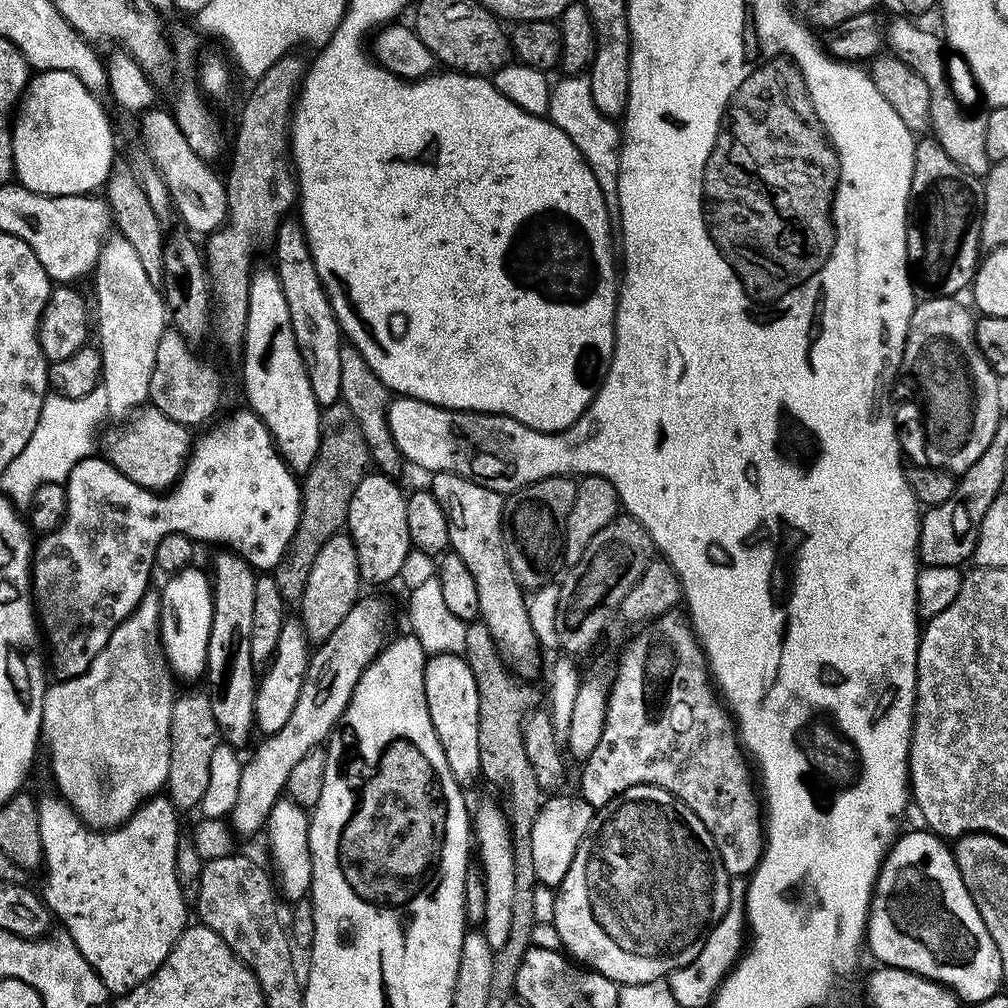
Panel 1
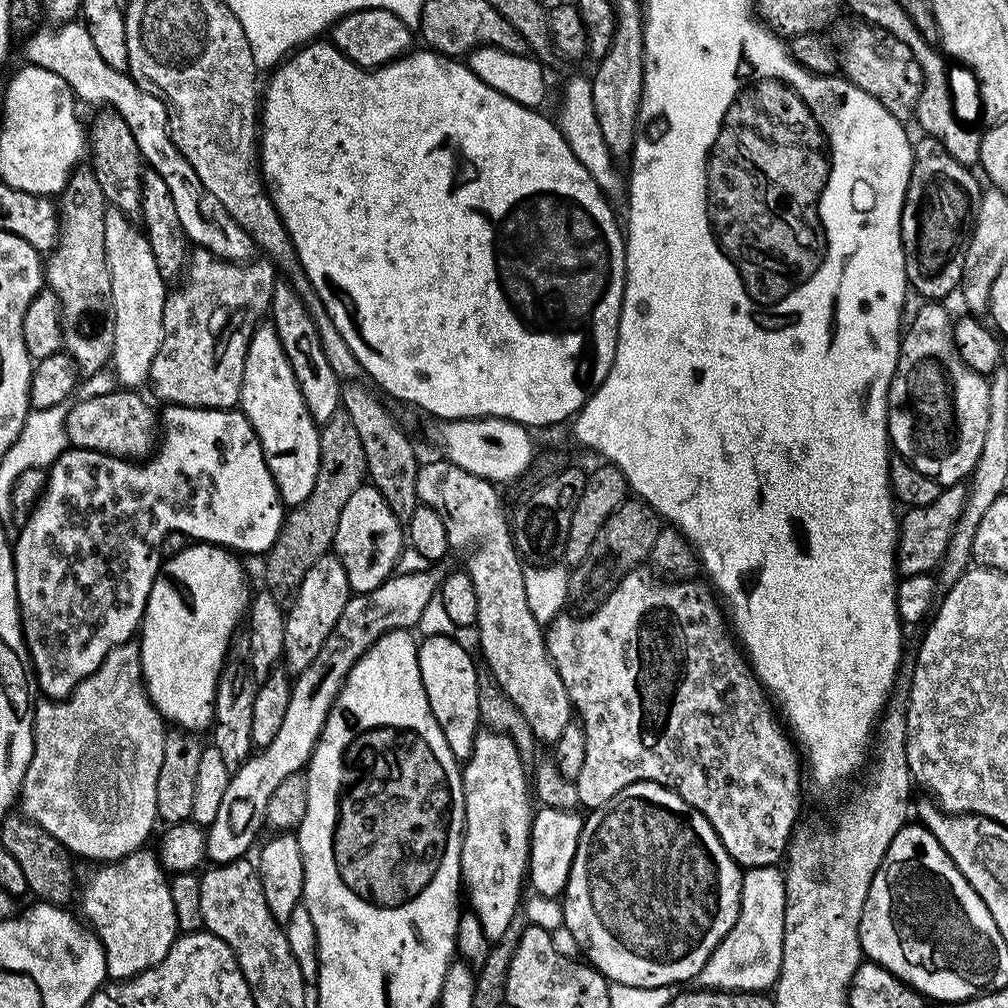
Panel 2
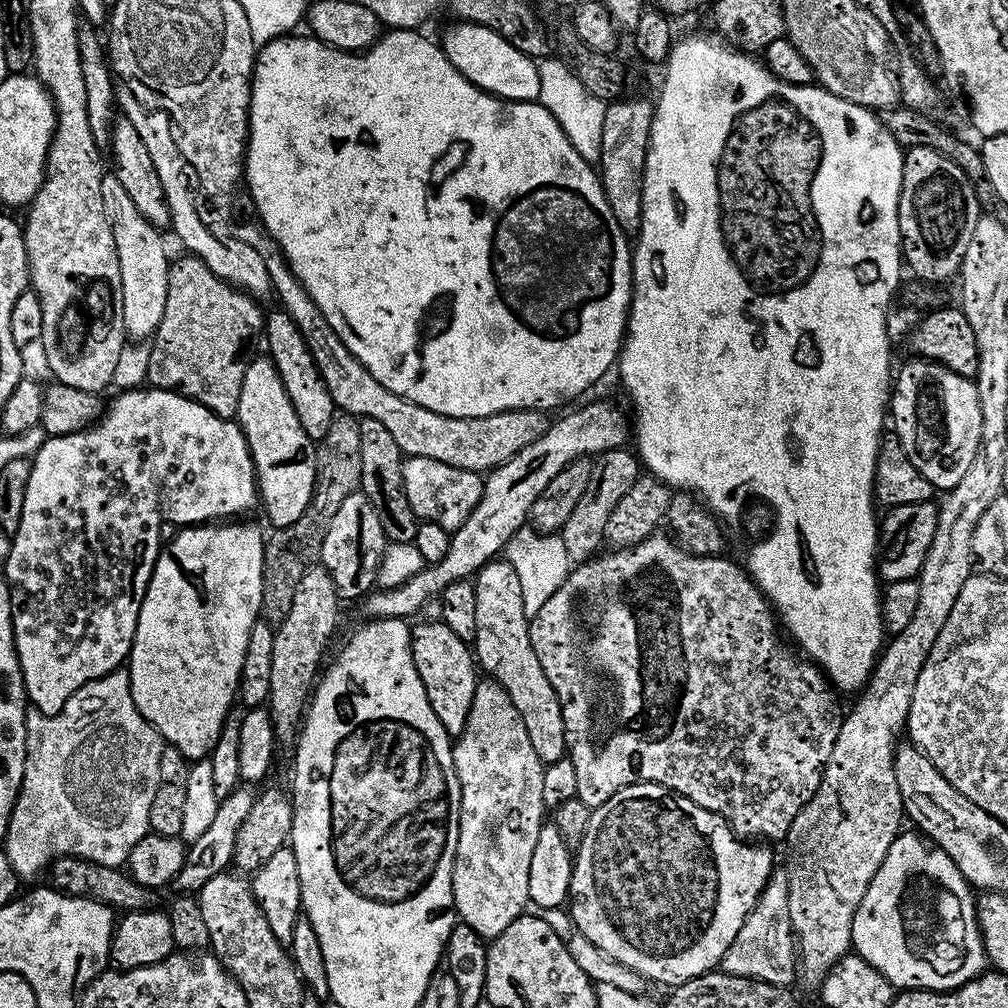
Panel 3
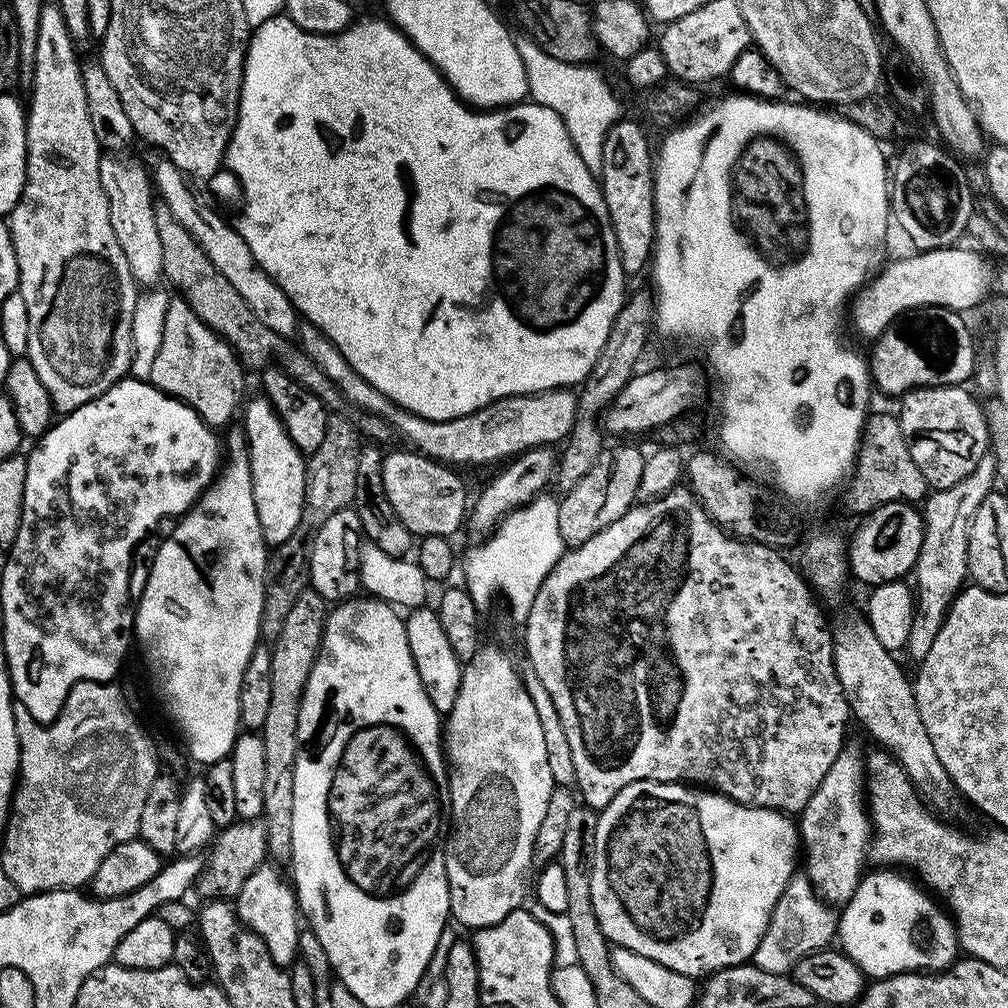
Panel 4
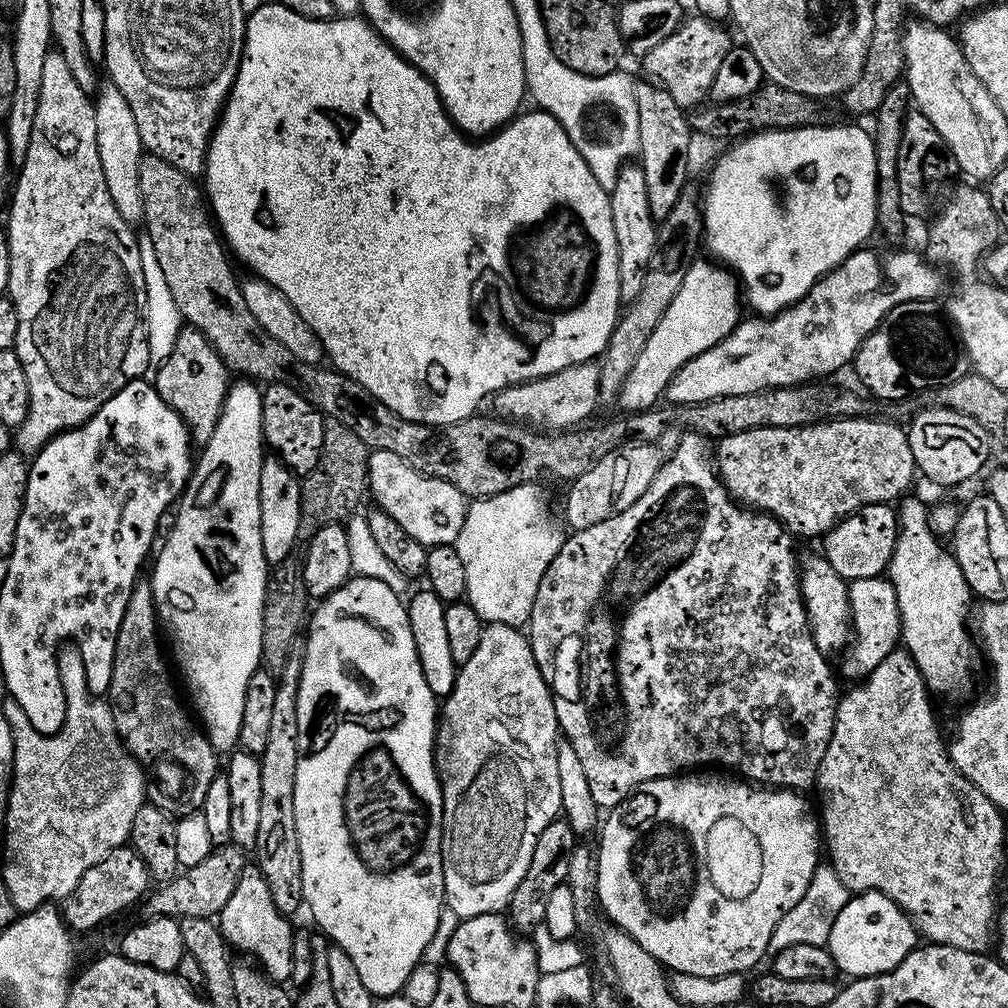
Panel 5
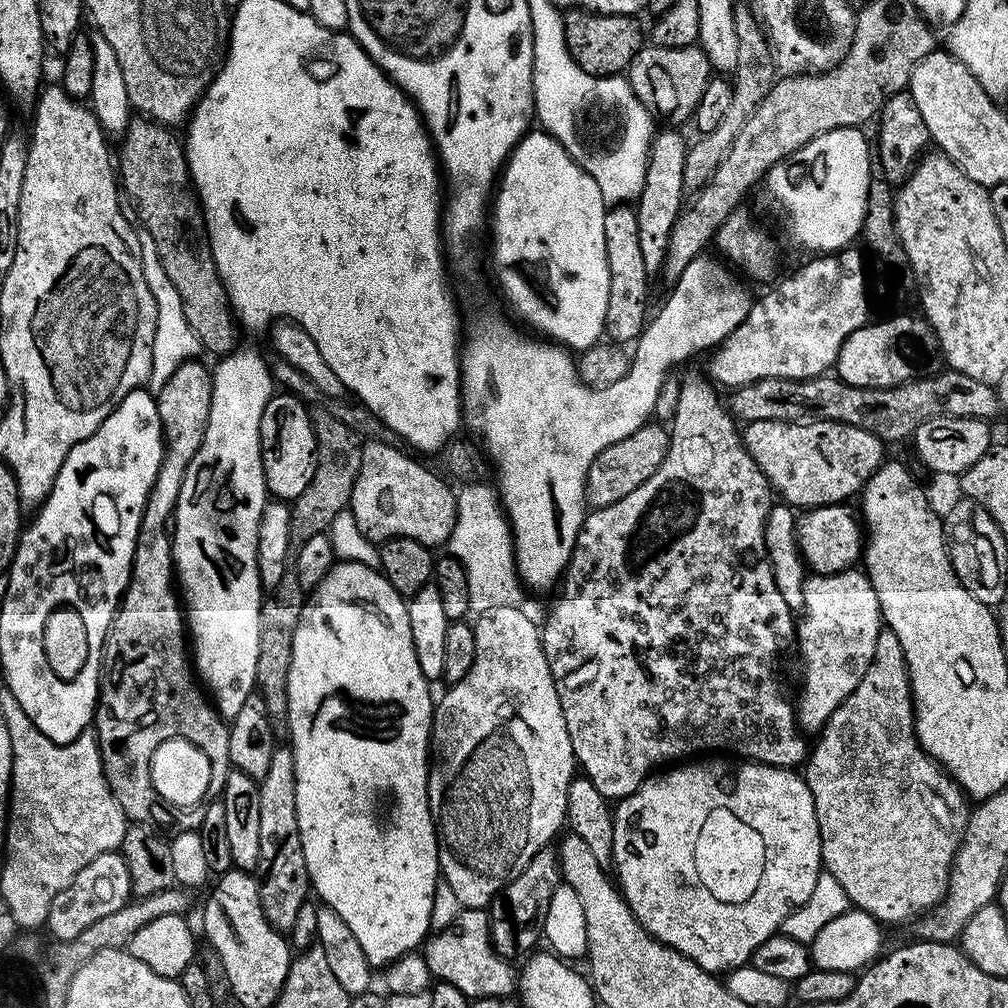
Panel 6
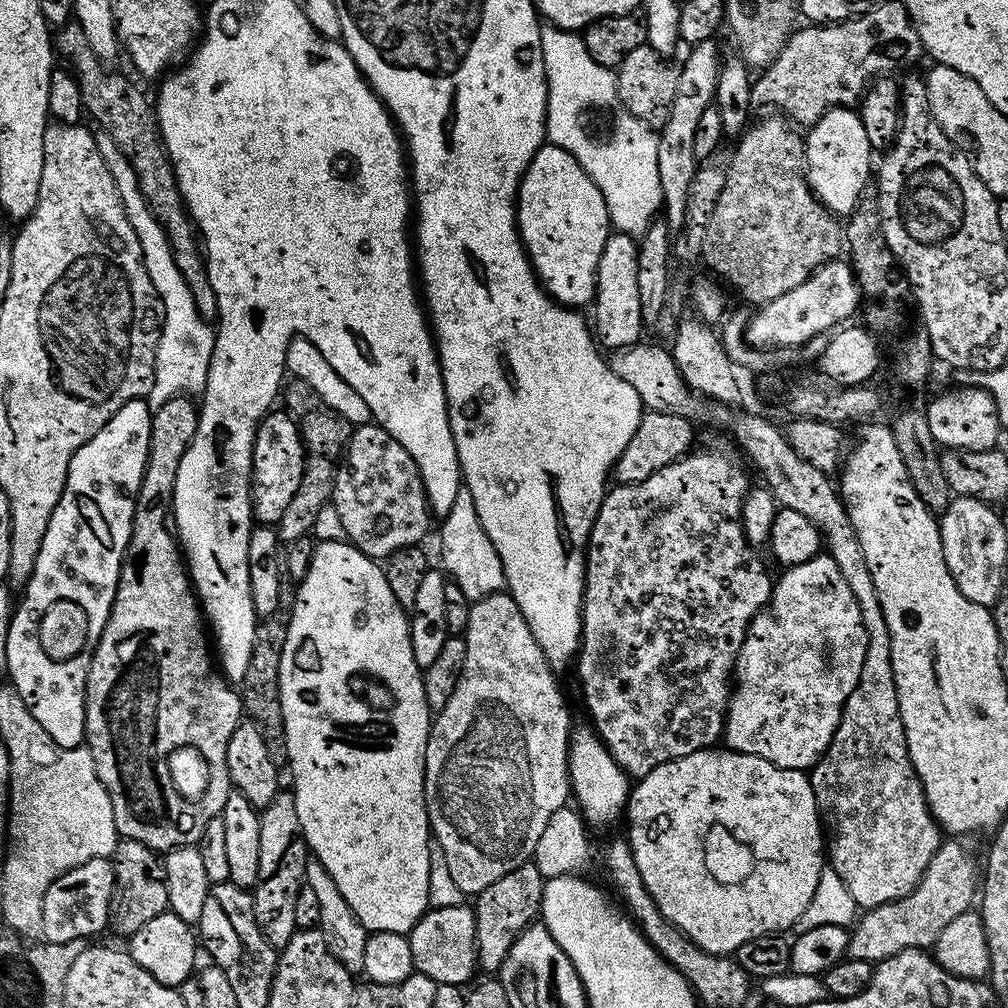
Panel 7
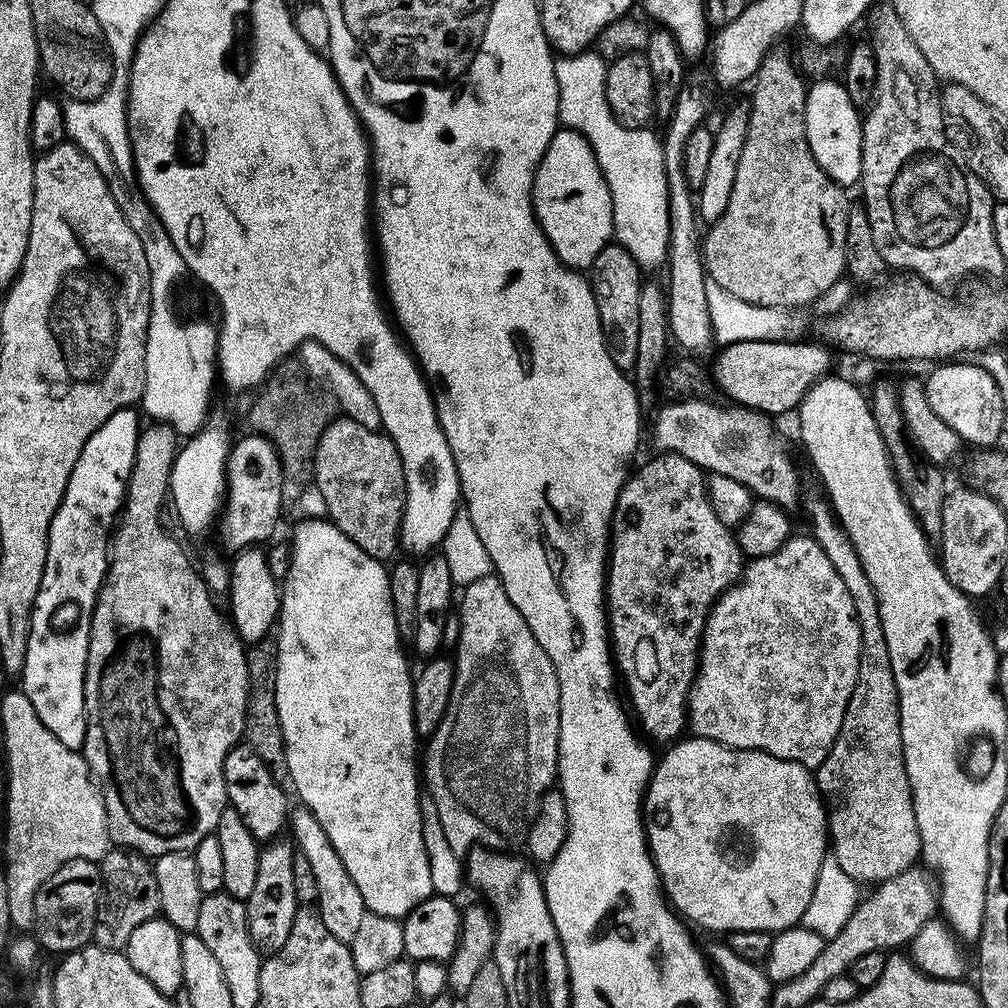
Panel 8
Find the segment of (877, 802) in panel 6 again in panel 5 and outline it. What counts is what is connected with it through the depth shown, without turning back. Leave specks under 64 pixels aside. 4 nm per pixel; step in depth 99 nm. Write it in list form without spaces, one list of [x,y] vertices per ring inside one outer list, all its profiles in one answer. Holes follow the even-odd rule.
[[[898,646],[890,654],[886,654],[886,658],[882,658],[882,662],[878,662],[878,666],[874,666],[874,670],[869,672],[867,676],[859,681],[860,684],[857,688],[852,688],[848,693],[839,697],[836,705],[836,717],[834,718],[834,730],[830,734],[830,742],[826,746],[826,754],[822,758],[820,767],[816,769],[816,782],[815,787],[820,788],[820,808],[818,804],[818,820],[822,825],[822,844],[826,849],[827,859],[832,865],[832,869],[838,874],[838,878],[842,878],[842,886],[846,886],[849,893],[859,894],[862,892],[881,892],[886,894],[886,898],[890,898],[897,904],[901,910],[912,919],[912,924],[915,926],[917,933],[925,941],[934,944],[945,944],[946,946],[958,946],[958,950],[970,950],[971,952],[984,952],[987,949],[988,936],[989,944],[990,937],[994,932],[994,921],[998,915],[998,903],[996,904],[996,883],[1000,880],[1000,867],[1004,864],[1004,820],[1002,817],[1001,809],[996,807],[994,802],[990,802],[990,798],[986,798],[986,794],[982,794],[982,790],[978,790],[978,786],[974,786],[974,782],[970,782],[962,775],[954,766],[952,757],[948,754],[948,744],[940,737],[940,728],[936,725],[936,716],[932,713],[932,700],[928,686],[924,682],[924,676],[918,670],[918,666],[914,662],[914,658],[903,647]]]

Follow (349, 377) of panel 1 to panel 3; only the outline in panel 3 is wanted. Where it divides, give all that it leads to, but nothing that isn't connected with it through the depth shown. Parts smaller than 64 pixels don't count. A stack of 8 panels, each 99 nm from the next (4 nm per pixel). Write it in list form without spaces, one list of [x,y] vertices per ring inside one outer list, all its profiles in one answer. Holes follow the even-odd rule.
[[[374,418],[360,420],[358,438],[362,441],[362,478],[359,491],[370,498],[370,506],[374,506],[374,514],[378,514],[382,534],[386,534],[389,542],[413,543],[418,521],[414,510],[410,510],[410,502],[406,502],[406,492],[402,486],[402,466],[406,459],[404,452],[398,442],[394,442],[393,436],[380,423],[374,422]]]

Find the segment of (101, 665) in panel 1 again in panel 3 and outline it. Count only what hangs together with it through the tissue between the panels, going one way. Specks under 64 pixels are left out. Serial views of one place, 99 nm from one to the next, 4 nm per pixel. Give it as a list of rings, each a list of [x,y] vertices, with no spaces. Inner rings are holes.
[[[117,670],[106,674],[97,680],[86,682],[70,699],[62,710],[53,716],[42,714],[38,709],[29,707],[24,714],[26,722],[26,754],[24,755],[24,777],[20,783],[20,792],[16,796],[16,801],[12,807],[12,813],[8,819],[8,829],[2,838],[2,851],[6,858],[10,858],[10,866],[21,878],[36,876],[40,871],[42,873],[52,864],[53,861],[62,856],[77,856],[79,859],[88,859],[90,862],[100,863],[102,866],[108,866],[119,869],[127,865],[130,850],[138,846],[138,842],[150,830],[150,802],[154,802],[154,790],[158,790],[160,785],[160,771],[158,762],[162,758],[162,750],[166,747],[163,740],[156,733],[156,728],[142,718],[138,706],[134,706],[134,698],[130,694],[130,678],[127,671]]]

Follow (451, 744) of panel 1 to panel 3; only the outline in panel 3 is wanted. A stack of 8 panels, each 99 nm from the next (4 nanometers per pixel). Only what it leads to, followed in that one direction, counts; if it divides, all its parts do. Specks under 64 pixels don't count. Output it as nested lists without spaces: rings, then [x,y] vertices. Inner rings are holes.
[[[421,619],[421,624],[413,623],[412,629],[412,657],[414,666],[418,670],[418,678],[422,678],[422,686],[426,690],[426,698],[438,714],[438,722],[447,730],[449,737],[455,738],[462,734],[466,726],[466,718],[470,714],[470,702],[474,700],[474,690],[478,683],[478,664],[474,659],[474,652],[471,647],[450,626],[446,626],[441,619]]]

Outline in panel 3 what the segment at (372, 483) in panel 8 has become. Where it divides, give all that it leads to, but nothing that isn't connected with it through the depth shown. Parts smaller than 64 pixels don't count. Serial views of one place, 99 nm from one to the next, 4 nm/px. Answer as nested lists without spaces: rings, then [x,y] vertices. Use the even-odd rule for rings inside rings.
[[[410,456],[405,459],[402,466],[402,486],[406,492],[406,502],[410,502],[410,510],[414,510],[417,521],[429,520],[442,526],[451,534],[458,526],[462,526],[462,522],[466,522],[470,510],[478,506],[478,498],[482,496],[484,489],[484,480],[479,472],[462,470],[458,466],[446,466],[446,462],[438,462],[434,458]]]

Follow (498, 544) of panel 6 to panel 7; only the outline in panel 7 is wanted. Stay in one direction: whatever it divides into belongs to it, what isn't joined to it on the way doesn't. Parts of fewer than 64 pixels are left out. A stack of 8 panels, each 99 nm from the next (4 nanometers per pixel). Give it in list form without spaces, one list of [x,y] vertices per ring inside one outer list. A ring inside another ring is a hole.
[[[460,487],[458,498],[450,506],[449,514],[442,518],[441,524],[440,554],[443,569],[453,583],[462,587],[462,592],[469,601],[480,600],[490,593],[501,591],[505,587],[502,562],[490,538],[486,538],[486,530],[482,530],[482,522],[478,520],[474,498],[471,497],[468,488]]]

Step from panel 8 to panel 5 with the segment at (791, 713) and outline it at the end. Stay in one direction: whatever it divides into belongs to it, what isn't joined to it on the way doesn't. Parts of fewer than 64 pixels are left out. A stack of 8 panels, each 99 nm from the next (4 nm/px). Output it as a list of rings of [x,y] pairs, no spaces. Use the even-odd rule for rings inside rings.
[[[883,575],[851,581],[848,584],[848,614],[852,637],[846,648],[848,661],[844,664],[844,672],[848,676],[863,678],[901,643],[900,611],[894,586]]]

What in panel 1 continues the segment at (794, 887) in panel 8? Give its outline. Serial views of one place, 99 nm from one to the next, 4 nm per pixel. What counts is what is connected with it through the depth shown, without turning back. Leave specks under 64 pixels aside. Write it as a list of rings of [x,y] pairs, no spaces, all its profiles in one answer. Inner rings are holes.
[[[649,784],[634,786],[622,794],[618,794],[606,806],[595,809],[587,834],[582,838],[578,850],[574,854],[574,862],[570,862],[570,870],[566,870],[566,878],[562,878],[560,887],[555,889],[556,901],[554,902],[553,918],[551,920],[558,930],[558,935],[563,944],[563,951],[573,961],[587,966],[594,972],[601,972],[606,978],[621,984],[645,984],[667,977],[669,972],[678,970],[702,951],[706,946],[708,931],[726,914],[730,902],[730,877],[722,866],[719,850],[714,846],[714,838],[710,838],[710,830],[702,826],[698,814],[694,814],[681,800],[672,796],[666,790],[655,788]]]

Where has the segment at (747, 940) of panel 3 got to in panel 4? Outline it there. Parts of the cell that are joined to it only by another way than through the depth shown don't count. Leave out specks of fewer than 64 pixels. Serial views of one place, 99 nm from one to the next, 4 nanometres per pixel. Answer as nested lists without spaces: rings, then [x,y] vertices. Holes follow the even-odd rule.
[[[793,875],[782,898],[778,898],[774,906],[772,917],[766,926],[766,934],[762,934],[754,962],[762,970],[770,970],[770,974],[791,973],[792,967],[806,954],[829,947],[837,932],[837,909],[819,896],[808,881],[807,875]]]

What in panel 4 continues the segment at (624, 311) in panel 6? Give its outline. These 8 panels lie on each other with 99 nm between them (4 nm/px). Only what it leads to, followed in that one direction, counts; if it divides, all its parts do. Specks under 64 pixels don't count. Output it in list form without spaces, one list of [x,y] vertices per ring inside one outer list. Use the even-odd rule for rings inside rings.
[[[621,118],[617,120],[614,126],[610,126],[610,130],[606,134],[606,142],[602,146],[602,170],[598,173],[598,183],[600,191],[604,194],[604,201],[606,202],[606,210],[610,214],[610,226],[614,226],[614,238],[618,242],[618,254],[622,262],[622,270],[625,277],[632,278],[640,271],[649,267],[652,258],[652,249],[656,242],[656,203],[654,202],[654,148],[648,145],[648,136],[644,133],[644,128],[636,120],[627,120]]]

